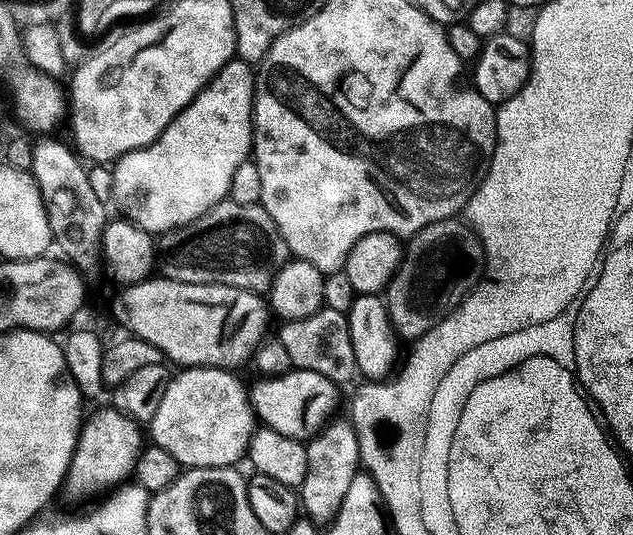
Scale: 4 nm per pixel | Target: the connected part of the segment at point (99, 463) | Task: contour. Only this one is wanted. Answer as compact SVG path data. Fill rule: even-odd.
M112 408L97 410L90 418L88 415L84 419L81 433L77 435L77 447L67 475L68 485L78 486L81 490L93 490L96 486L113 488L124 483L132 475L143 449L141 430L142 427L132 418Z

